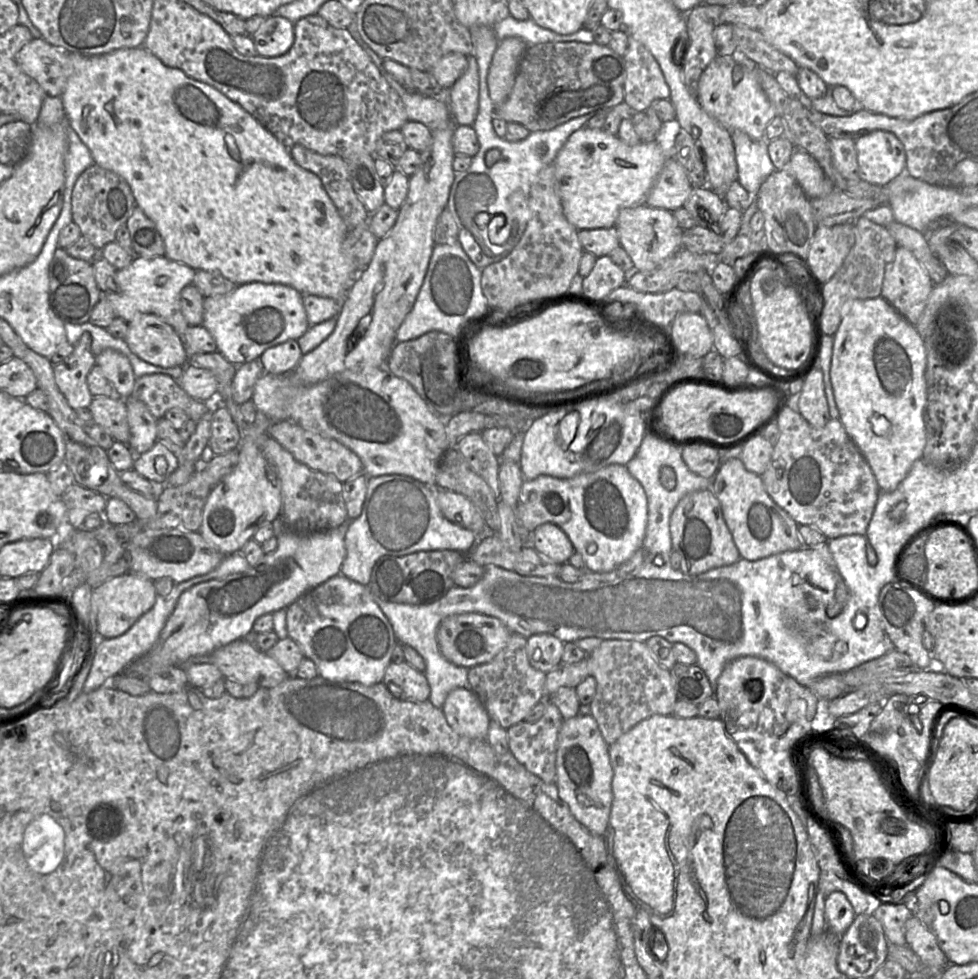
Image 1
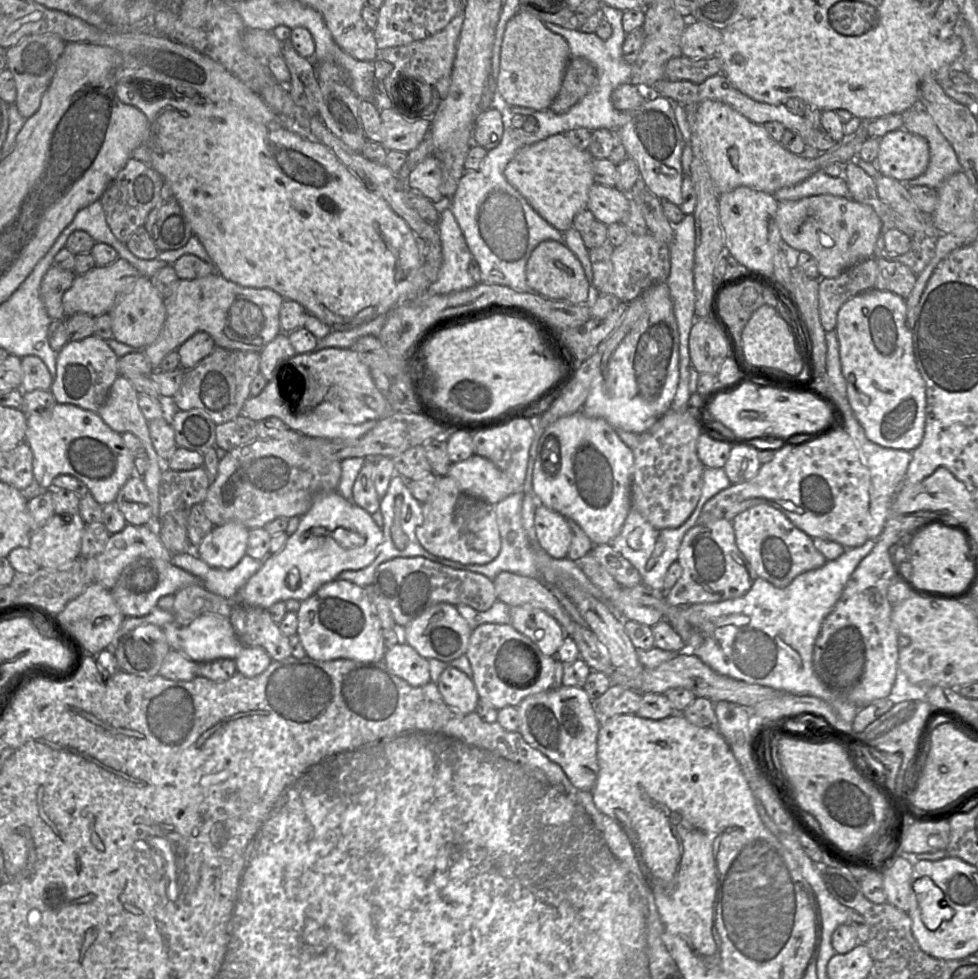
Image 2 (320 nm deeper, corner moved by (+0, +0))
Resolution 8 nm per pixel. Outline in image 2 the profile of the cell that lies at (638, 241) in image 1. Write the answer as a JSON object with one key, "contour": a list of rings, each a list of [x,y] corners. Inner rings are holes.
{"contour":[[[594,184],[589,191],[587,208],[606,226],[620,223],[629,212],[632,197],[615,187]]]}

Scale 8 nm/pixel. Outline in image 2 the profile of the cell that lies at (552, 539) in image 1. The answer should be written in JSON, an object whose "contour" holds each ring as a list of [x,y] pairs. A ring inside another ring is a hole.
{"contour":[[[543,504],[535,512],[535,531],[539,545],[553,558],[568,557],[571,528],[566,517]]]}

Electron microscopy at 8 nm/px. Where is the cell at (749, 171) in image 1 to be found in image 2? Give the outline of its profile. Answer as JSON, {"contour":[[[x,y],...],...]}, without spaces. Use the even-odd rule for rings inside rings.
{"contour":[[[819,170],[806,180],[776,191],[773,196],[780,201],[796,201],[809,196],[832,195],[850,198],[850,192],[843,176],[831,177]]]}

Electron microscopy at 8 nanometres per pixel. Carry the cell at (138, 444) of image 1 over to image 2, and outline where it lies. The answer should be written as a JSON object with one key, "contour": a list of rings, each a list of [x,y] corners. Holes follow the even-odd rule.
{"contour":[[[218,272],[200,279],[179,279],[173,294],[164,299],[166,318],[157,340],[143,348],[142,352],[148,357],[153,371],[156,371],[159,370],[159,365],[166,355],[176,351],[194,334],[205,332],[213,338],[217,347],[260,354],[281,333],[279,314],[283,302],[284,298],[271,289],[242,287],[226,280]]]}

